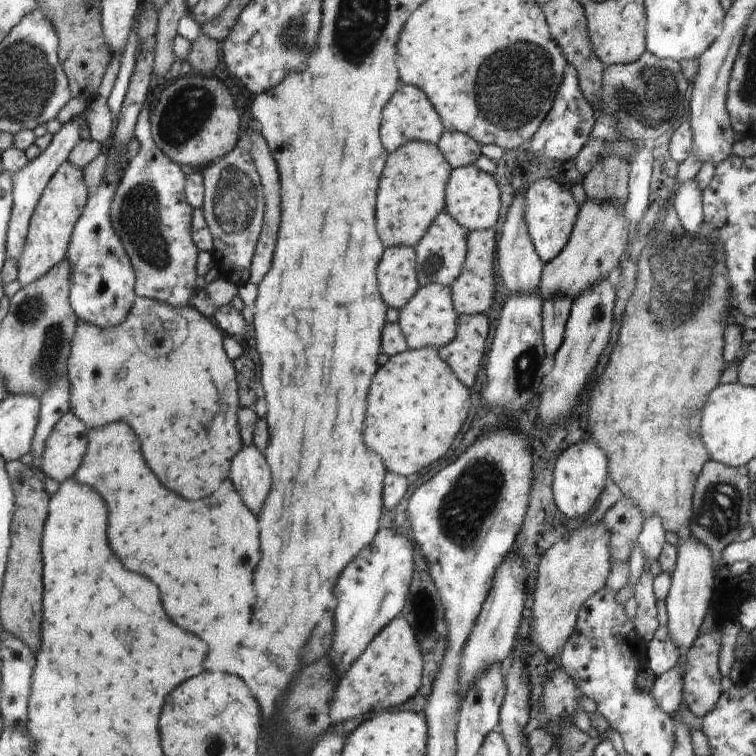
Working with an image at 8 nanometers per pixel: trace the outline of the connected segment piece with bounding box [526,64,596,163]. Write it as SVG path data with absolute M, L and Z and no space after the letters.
M572 64L566 66L564 80L558 91L558 98L548 112L532 140L526 145L530 158L539 162L563 162L570 158L577 158L577 154L584 148L590 138L590 132L596 126L596 114L593 106L584 98L580 90L579 78Z

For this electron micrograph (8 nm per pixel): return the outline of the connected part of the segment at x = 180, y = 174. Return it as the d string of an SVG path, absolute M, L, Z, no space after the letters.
M149 102L144 106L136 134L142 141L142 149L125 169L112 206L112 222L137 270L138 296L168 302L172 306L190 306L196 290L199 250L193 241L194 208L186 198L187 174L178 162L158 148Z

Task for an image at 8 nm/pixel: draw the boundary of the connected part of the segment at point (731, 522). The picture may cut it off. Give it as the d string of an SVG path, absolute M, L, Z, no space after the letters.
M715 460L704 464L694 490L694 522L691 535L713 551L714 563L720 562L722 550L738 538L740 530L748 527L748 470L746 465L732 468Z

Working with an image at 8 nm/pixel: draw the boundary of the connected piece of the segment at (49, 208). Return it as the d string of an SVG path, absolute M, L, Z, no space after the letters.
M71 160L64 162L64 166L56 172L56 176L50 180L50 184L44 190L44 196L36 208L36 214L32 218L30 234L19 266L19 282L27 286L42 280L56 266L62 264L69 256L69 248L73 241L78 221L81 220L89 205L91 188L87 182L85 170L76 166Z

